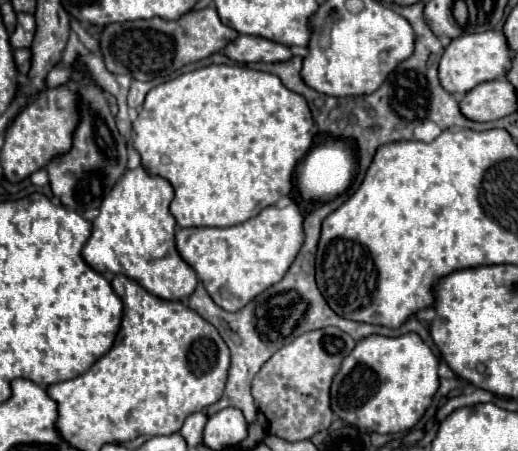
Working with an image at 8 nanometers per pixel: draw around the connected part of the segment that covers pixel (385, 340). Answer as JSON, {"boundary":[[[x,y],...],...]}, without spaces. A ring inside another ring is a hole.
{"boundary":[[[414,332],[388,338],[388,336],[368,336],[356,344],[350,356],[344,358],[340,372],[334,376],[332,382],[332,410],[344,422],[354,424],[358,428],[370,428],[378,434],[394,434],[404,432],[416,426],[416,422],[424,416],[432,398],[440,386],[438,380],[438,356],[432,348]]]}

